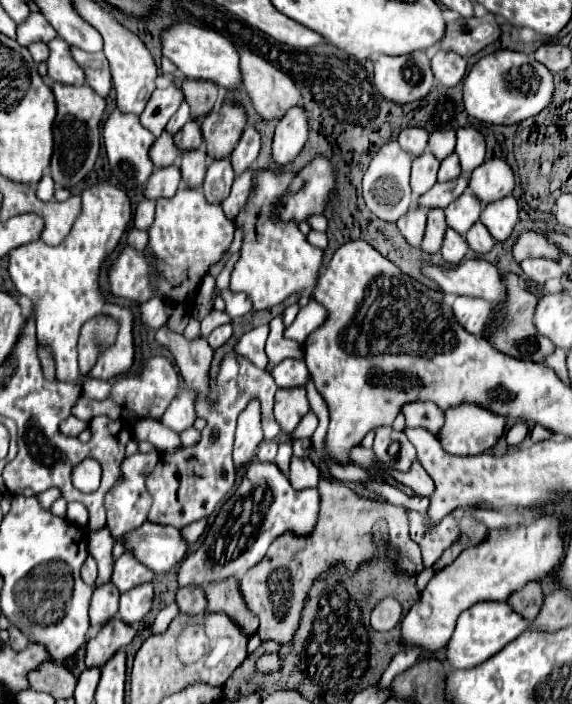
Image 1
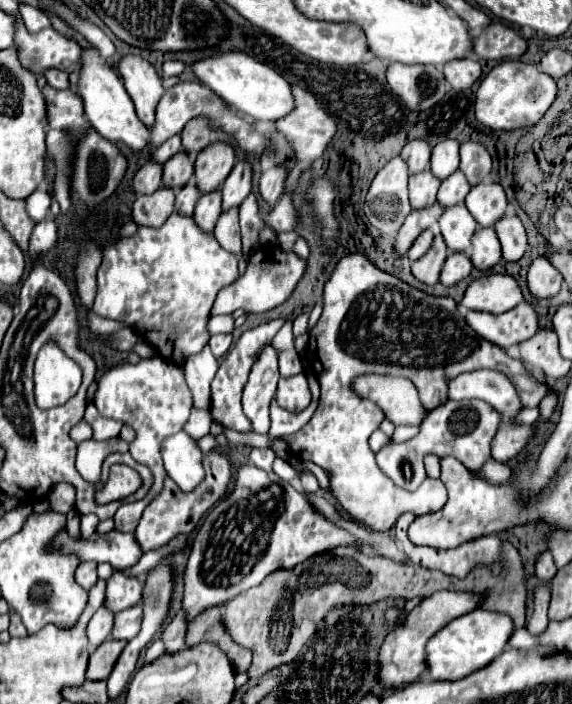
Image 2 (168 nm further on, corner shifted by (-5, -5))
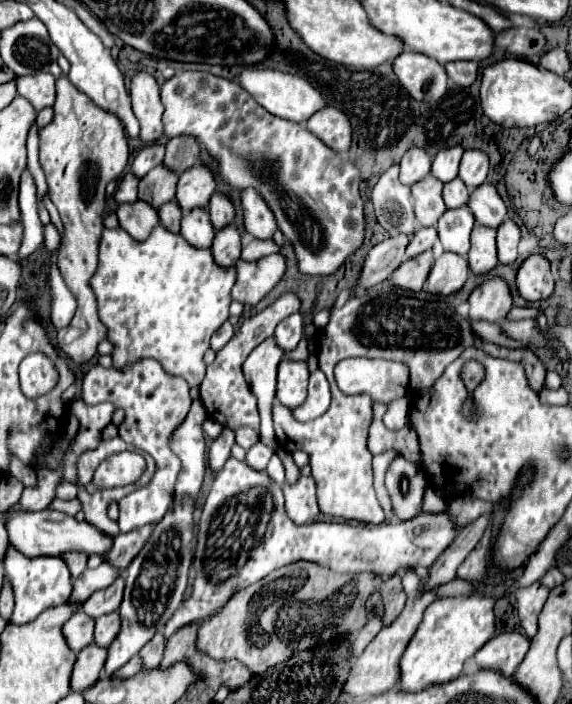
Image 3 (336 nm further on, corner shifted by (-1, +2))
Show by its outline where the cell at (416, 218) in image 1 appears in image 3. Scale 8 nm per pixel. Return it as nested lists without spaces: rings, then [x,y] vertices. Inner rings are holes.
[[[419,227],[409,241],[405,255],[415,257],[423,251],[429,251],[429,249],[433,249],[435,241],[437,241],[437,229],[435,227]]]

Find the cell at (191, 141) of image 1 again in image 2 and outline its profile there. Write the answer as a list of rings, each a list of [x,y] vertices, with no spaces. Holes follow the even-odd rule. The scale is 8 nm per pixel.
[[[177,152],[169,162],[163,166],[163,186],[169,186],[173,190],[183,188],[193,178],[193,158],[189,154]]]

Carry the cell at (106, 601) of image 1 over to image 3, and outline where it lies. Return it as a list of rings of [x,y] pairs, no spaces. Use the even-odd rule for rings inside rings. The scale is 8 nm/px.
[[[81,609],[63,625],[63,635],[65,635],[65,643],[69,643],[69,649],[79,653],[83,647],[87,647],[93,641],[93,627],[95,621],[81,613]]]

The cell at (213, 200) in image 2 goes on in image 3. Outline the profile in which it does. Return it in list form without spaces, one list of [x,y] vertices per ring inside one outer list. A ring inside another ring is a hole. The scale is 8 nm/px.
[[[193,209],[181,219],[181,235],[183,239],[197,249],[207,249],[213,243],[215,229],[209,221],[209,213],[205,209]]]

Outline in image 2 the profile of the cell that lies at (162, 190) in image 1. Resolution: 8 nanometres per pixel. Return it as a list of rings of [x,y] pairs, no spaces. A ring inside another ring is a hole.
[[[163,186],[155,194],[139,194],[133,202],[133,222],[139,226],[161,226],[175,210],[175,192]]]

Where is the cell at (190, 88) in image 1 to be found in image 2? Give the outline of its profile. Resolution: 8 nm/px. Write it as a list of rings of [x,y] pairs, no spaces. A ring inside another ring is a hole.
[[[209,118],[189,120],[183,130],[183,150],[187,150],[189,154],[195,156],[211,142],[211,132],[213,132],[213,126],[211,126]]]

